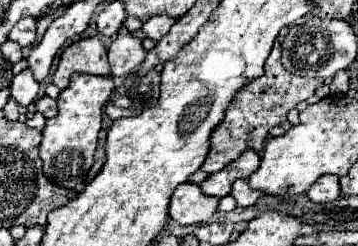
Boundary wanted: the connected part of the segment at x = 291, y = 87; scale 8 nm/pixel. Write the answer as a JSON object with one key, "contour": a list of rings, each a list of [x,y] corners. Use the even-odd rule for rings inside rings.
{"contour":[[[289,27],[281,30],[273,45],[273,51],[265,63],[265,75],[259,79],[251,79],[251,83],[247,83],[243,89],[239,89],[235,93],[235,99],[229,103],[223,121],[219,123],[219,127],[215,127],[215,131],[211,133],[209,139],[209,155],[205,159],[205,163],[201,165],[201,169],[205,173],[215,173],[221,171],[227,163],[235,161],[245,149],[253,149],[253,151],[261,151],[269,131],[273,127],[279,127],[287,121],[287,113],[291,109],[297,107],[297,103],[307,101],[315,89],[323,83],[321,79],[305,79],[305,77],[295,77],[289,71],[283,69],[281,63],[281,43],[283,38],[289,32]]]}

